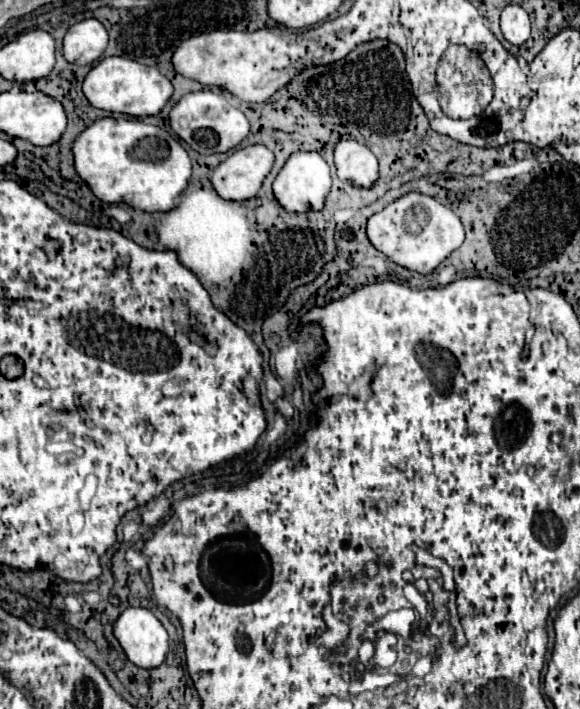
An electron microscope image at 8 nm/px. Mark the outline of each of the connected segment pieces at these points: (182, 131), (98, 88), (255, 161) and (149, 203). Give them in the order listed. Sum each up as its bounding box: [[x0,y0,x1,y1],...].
[[168,90,250,154],[82,56,172,116],[212,144,274,200],[72,118,192,212]]

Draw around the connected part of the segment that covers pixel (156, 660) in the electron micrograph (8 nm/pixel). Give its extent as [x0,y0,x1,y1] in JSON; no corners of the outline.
[114,608,168,668]

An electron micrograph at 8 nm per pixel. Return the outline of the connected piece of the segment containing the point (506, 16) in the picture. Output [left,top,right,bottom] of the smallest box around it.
[500,4,530,44]

